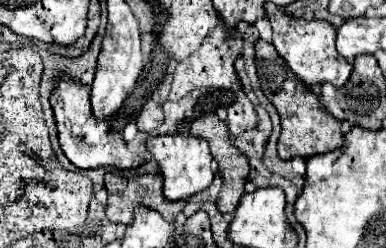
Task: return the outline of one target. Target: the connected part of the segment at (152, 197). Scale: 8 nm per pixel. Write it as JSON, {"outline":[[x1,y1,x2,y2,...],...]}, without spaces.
{"outline":[[116,174,104,176,104,188,108,190,108,204,106,216,114,224,130,224,132,210,136,206,146,206,164,216,164,220,174,222,176,216,184,210,186,202,170,202,162,194,162,176,160,174,146,174,134,178,130,182,122,180]]}

